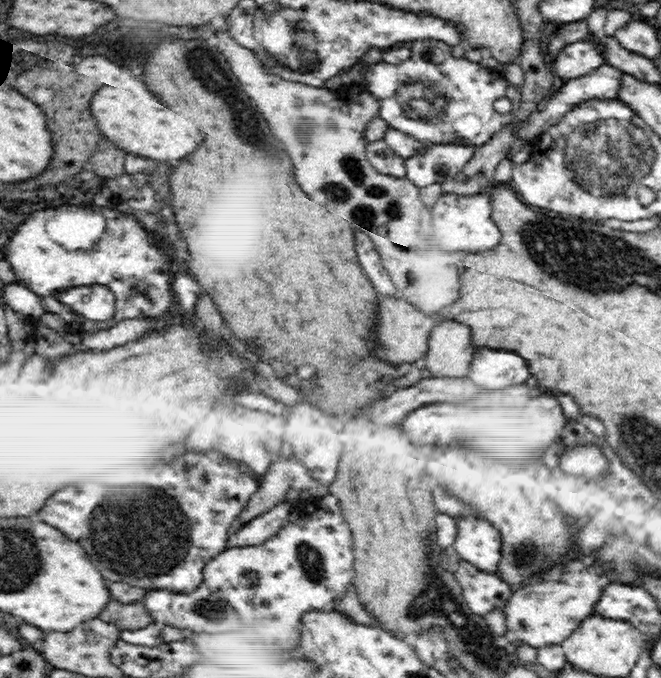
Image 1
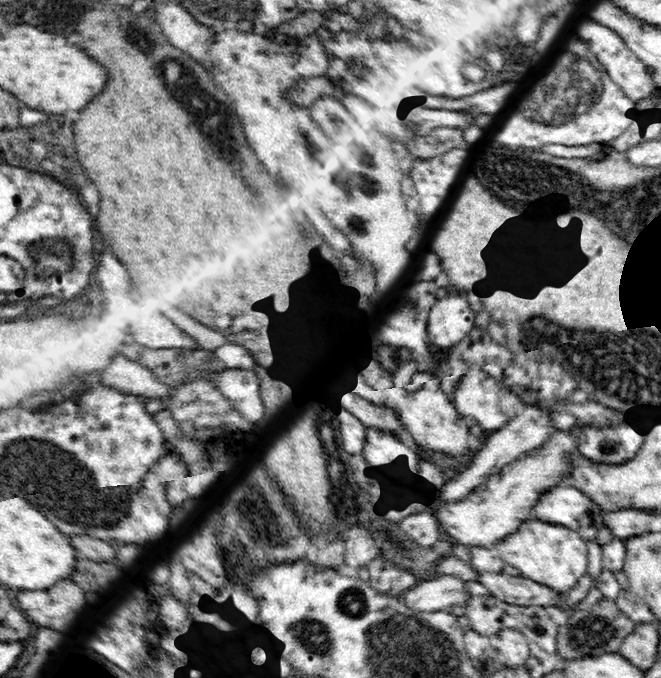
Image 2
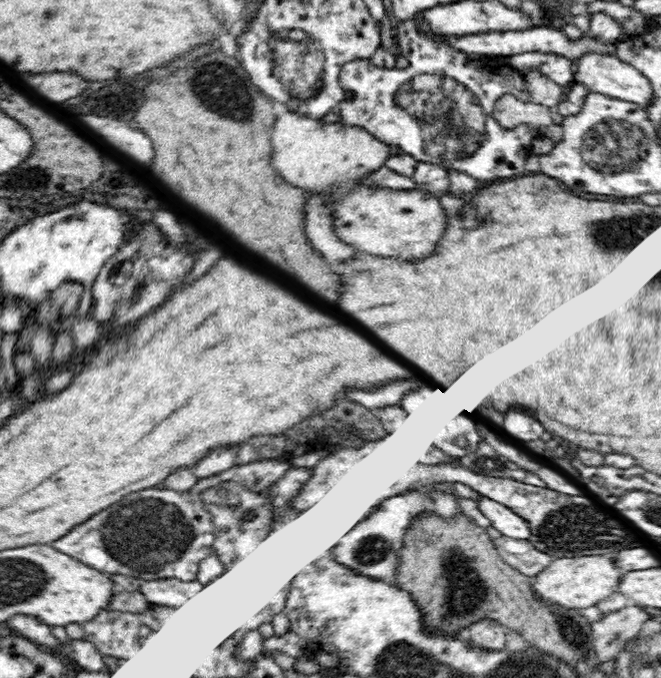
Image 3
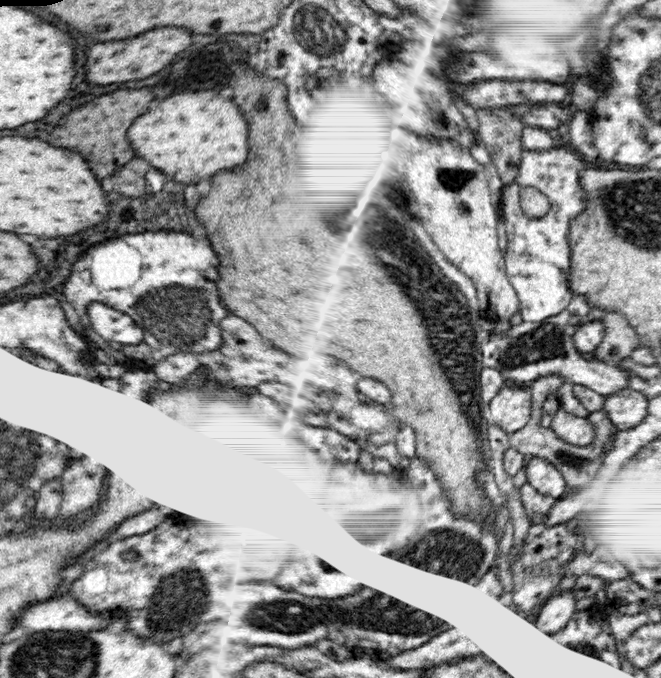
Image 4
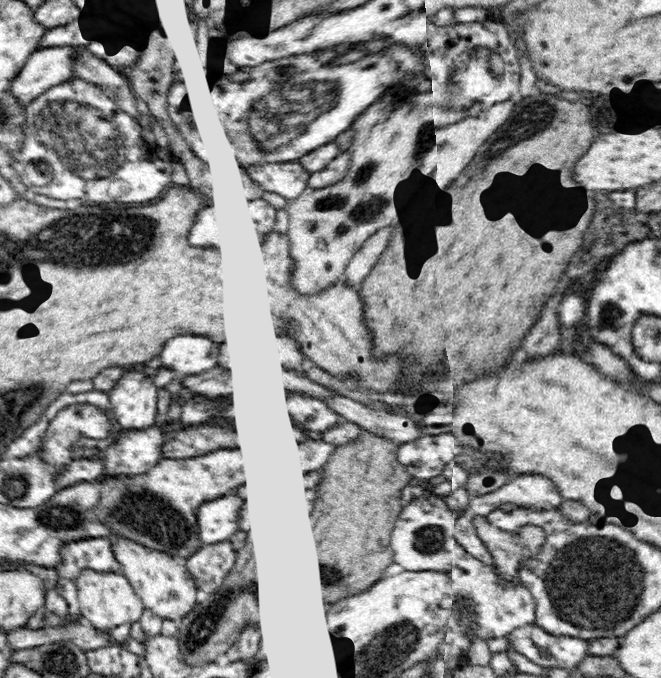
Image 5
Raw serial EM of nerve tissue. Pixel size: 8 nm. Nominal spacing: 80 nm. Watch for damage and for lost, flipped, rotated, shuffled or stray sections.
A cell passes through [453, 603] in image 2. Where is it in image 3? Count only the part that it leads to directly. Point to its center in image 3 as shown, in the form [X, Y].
[613, 634]

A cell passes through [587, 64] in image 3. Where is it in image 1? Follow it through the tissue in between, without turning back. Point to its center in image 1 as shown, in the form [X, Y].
[646, 99]

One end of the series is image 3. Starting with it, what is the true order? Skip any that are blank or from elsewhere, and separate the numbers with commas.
3, 5, 1, 2, 4

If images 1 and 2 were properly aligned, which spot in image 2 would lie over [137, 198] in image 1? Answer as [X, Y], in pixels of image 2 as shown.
[39, 156]

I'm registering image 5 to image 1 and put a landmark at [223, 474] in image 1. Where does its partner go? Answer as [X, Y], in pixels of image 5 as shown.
[526, 515]

